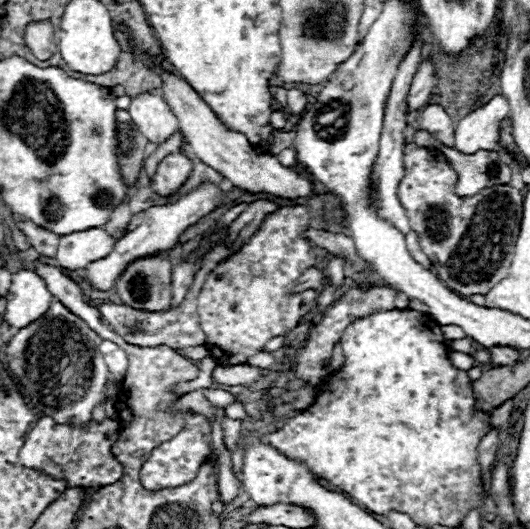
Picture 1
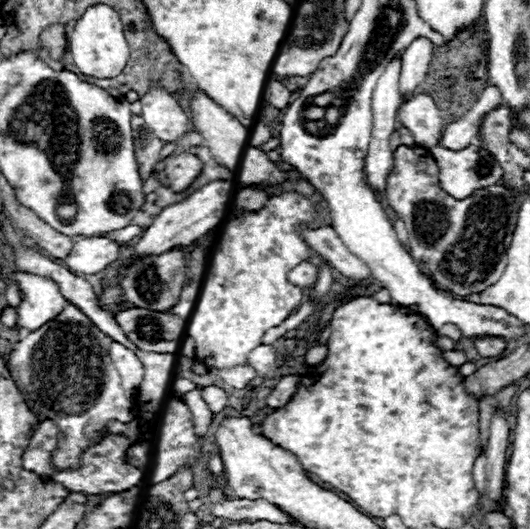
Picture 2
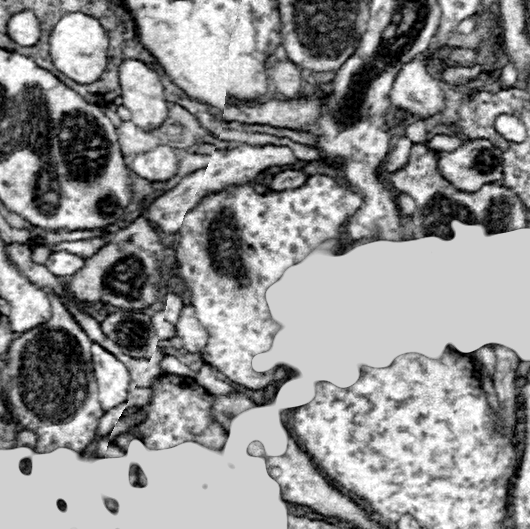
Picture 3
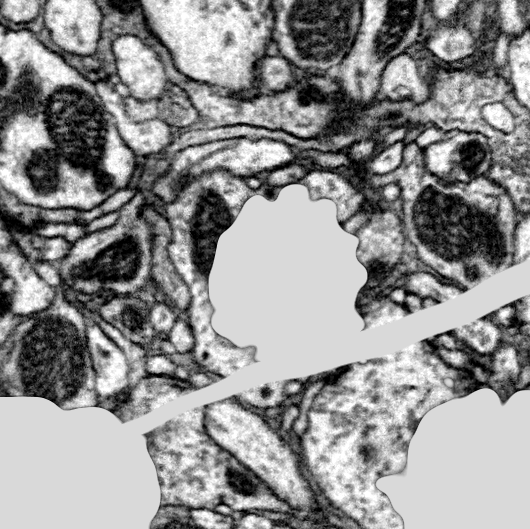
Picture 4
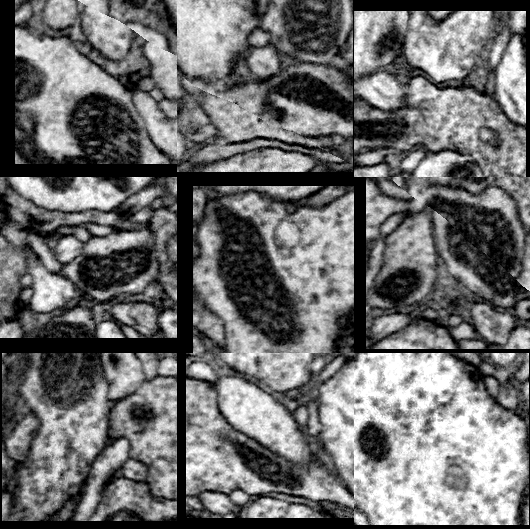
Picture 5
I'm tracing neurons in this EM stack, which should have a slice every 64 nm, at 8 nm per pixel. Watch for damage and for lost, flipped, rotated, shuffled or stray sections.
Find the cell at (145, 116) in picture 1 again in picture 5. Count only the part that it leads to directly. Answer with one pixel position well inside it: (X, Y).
(172, 68)

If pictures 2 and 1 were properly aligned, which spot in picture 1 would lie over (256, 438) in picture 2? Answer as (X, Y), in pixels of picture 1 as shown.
(274, 444)

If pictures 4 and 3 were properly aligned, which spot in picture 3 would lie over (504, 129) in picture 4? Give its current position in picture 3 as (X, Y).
(516, 138)

